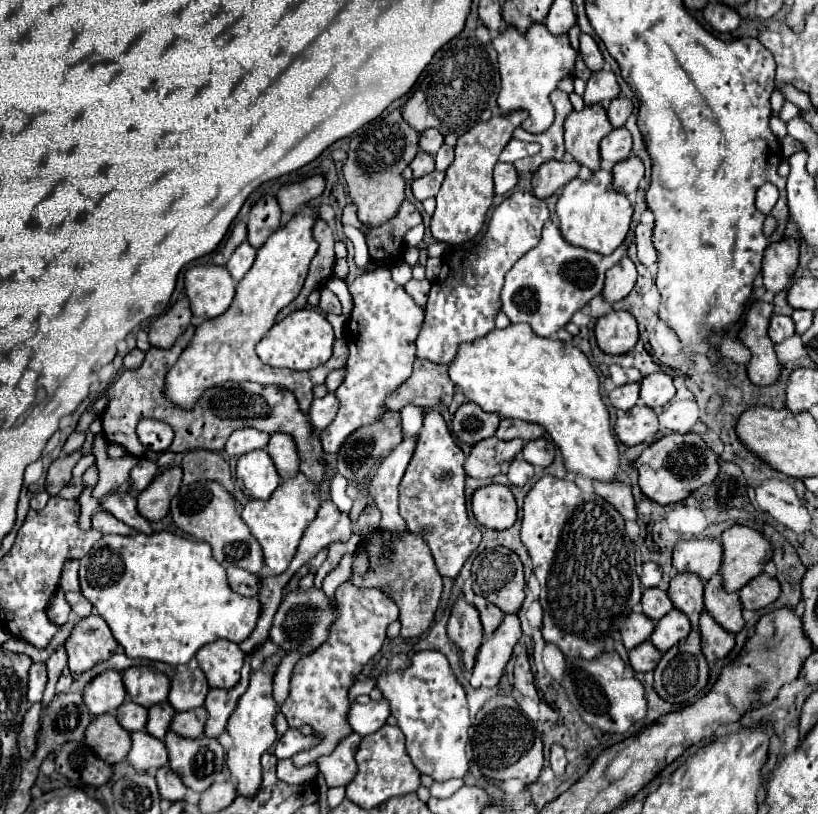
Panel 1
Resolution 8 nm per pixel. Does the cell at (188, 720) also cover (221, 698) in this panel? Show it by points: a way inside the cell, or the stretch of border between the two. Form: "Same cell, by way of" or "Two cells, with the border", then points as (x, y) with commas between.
Two cells, with the border (204, 706), (208, 713), (208, 719), (205, 723), (204, 728), (204, 736)

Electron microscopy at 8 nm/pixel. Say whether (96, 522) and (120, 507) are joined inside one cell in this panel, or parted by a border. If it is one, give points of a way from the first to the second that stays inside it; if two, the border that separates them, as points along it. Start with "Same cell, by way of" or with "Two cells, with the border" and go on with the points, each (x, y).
Two cells, with the border (101, 508), (109, 511), (110, 514), (120, 519), (126, 526), (132, 527), (136, 532)

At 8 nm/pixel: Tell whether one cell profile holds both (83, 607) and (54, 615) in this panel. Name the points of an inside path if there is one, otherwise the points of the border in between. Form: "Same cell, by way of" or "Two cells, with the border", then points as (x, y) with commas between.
Two cells, with the border (65, 595), (67, 603), (69, 603), (69, 605), (71, 606), (72, 617)

